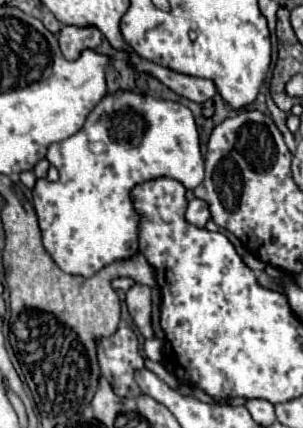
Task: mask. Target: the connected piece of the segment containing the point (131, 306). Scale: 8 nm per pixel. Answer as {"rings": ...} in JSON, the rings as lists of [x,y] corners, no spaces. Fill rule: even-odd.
{"rings":[[[134,285],[126,293],[128,311],[146,339],[154,337],[152,331],[152,289],[148,285]]]}

